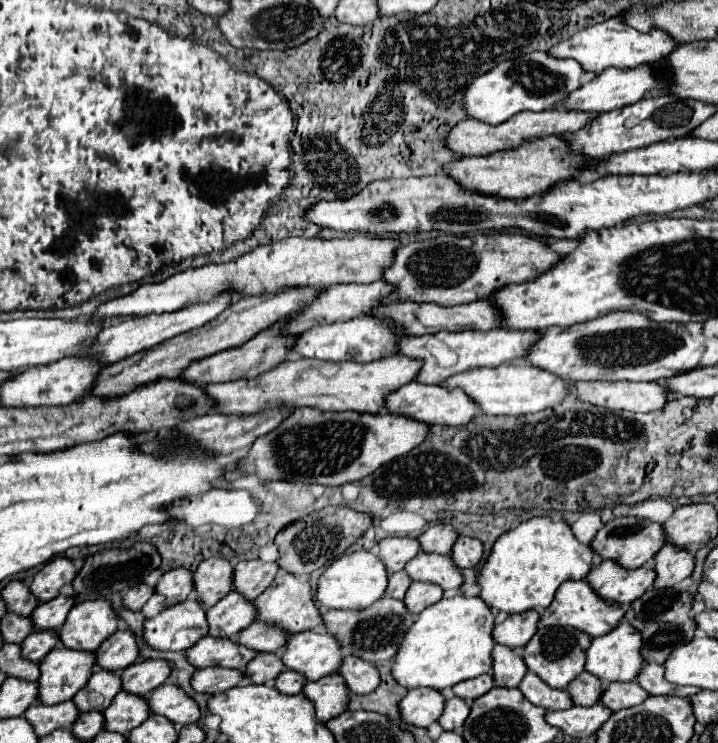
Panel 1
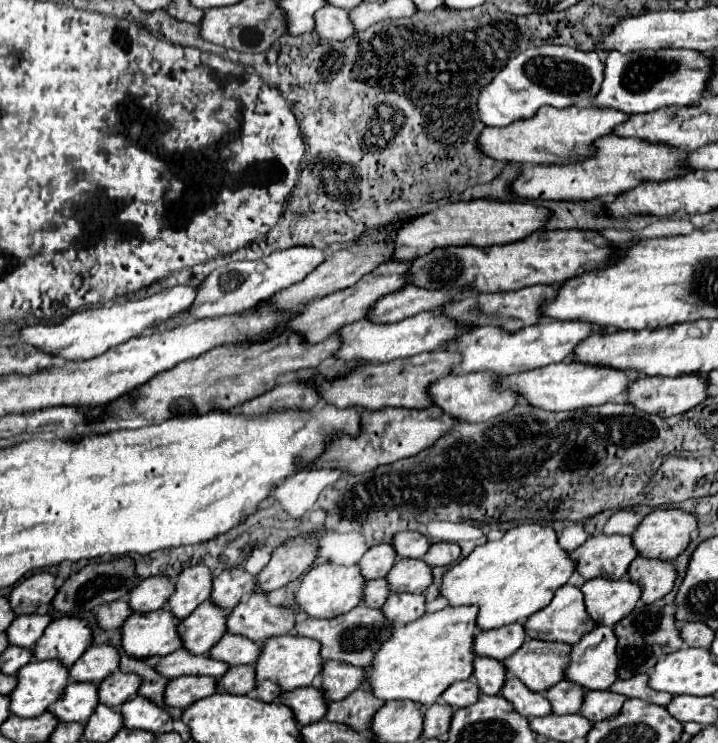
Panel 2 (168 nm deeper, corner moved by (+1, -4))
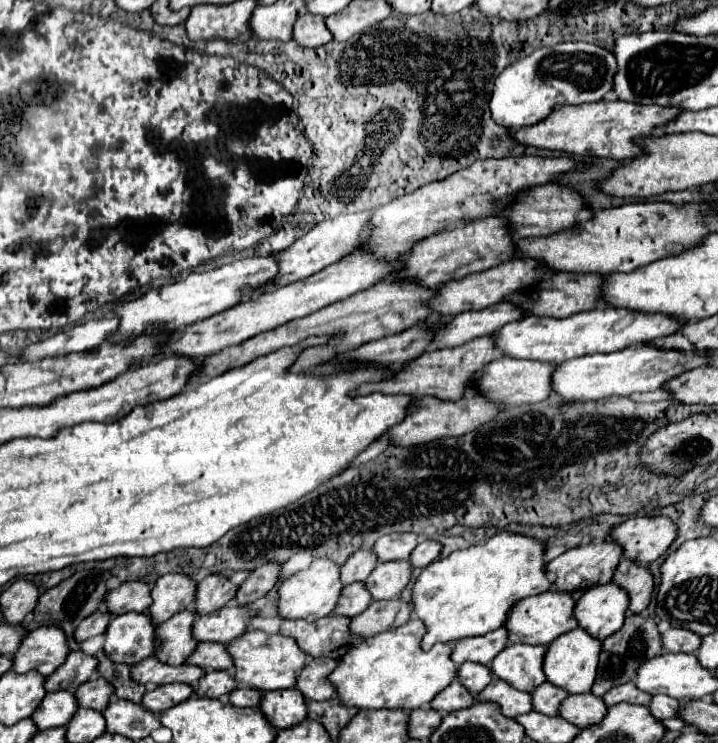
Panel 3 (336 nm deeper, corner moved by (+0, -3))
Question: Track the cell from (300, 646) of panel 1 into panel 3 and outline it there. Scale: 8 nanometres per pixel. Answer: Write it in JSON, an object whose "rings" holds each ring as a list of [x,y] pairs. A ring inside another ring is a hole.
{"rings":[[[247,631],[245,635],[229,643],[229,653],[235,663],[235,679],[261,691],[295,687],[297,675],[307,663],[307,653],[295,643],[295,639],[285,639],[285,635],[271,635],[265,631]]]}

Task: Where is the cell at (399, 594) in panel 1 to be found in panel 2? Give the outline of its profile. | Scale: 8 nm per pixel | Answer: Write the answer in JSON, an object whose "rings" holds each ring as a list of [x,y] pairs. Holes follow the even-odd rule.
{"rings":[[[372,580],[364,586],[364,604],[368,608],[382,608],[382,604],[386,602],[390,594],[390,588],[386,584],[386,580]]]}

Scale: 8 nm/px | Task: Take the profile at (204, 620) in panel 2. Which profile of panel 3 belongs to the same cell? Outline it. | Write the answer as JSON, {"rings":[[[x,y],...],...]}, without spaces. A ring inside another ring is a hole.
{"rings":[[[181,611],[157,627],[155,657],[169,665],[181,665],[197,649],[199,641],[193,637],[195,611]]]}

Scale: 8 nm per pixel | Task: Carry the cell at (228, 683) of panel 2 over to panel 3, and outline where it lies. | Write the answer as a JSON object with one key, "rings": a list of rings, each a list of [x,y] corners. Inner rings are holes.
{"rings":[[[207,671],[207,675],[197,683],[197,695],[201,697],[215,697],[229,695],[233,689],[237,689],[237,679],[229,671]]]}

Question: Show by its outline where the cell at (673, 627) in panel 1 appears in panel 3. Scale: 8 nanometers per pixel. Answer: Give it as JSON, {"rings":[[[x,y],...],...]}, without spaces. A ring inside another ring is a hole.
{"rings":[[[629,613],[621,631],[609,635],[603,641],[603,651],[601,651],[601,659],[599,659],[599,673],[597,673],[591,693],[605,695],[605,691],[609,691],[613,685],[633,681],[637,677],[637,669],[641,667],[641,663],[645,663],[661,653],[663,653],[663,643],[661,643],[661,633],[657,629],[657,621],[645,613]]]}

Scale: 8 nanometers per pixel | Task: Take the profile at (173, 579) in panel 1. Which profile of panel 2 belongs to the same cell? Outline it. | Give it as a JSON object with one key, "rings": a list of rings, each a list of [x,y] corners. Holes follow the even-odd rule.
{"rings":[[[166,576],[144,578],[144,580],[140,580],[140,582],[132,588],[128,606],[130,606],[134,612],[160,610],[160,608],[166,606],[172,590],[174,590],[174,584],[172,584],[170,578],[166,578]]]}

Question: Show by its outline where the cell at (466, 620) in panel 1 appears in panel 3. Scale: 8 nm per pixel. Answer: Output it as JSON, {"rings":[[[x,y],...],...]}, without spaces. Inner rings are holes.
{"rings":[[[413,619],[393,631],[357,641],[339,659],[337,669],[329,675],[343,705],[359,709],[403,707],[407,711],[413,711],[431,703],[431,699],[455,679],[457,665],[451,659],[453,647],[449,643],[437,643],[429,651],[423,651],[423,637],[425,623],[421,619]]]}

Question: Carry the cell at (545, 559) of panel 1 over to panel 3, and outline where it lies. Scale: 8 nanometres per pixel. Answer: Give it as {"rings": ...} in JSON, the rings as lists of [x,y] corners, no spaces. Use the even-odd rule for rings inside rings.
{"rings":[[[501,531],[479,545],[427,565],[413,585],[415,615],[427,625],[423,649],[431,649],[439,641],[449,643],[495,631],[505,625],[519,601],[549,591],[551,577],[543,559],[545,549],[547,543],[541,539]]]}

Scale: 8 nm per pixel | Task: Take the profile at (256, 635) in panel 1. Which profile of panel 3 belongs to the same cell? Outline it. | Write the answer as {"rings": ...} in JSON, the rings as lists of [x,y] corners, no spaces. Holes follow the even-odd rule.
{"rings":[[[199,643],[195,653],[187,659],[187,663],[197,663],[197,667],[205,669],[223,669],[233,671],[233,657],[229,655],[227,643]]]}

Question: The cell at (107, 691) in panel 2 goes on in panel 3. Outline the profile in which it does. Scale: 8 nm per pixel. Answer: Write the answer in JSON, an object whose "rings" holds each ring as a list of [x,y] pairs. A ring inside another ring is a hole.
{"rings":[[[95,675],[87,683],[83,683],[77,689],[75,695],[77,695],[79,707],[89,707],[89,709],[95,709],[95,711],[105,711],[105,707],[109,705],[113,693],[115,693],[115,687],[107,679],[103,679],[101,675]]]}

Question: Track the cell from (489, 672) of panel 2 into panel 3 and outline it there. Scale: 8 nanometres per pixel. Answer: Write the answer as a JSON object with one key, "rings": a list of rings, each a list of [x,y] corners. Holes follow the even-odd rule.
{"rings":[[[463,663],[459,669],[457,669],[457,679],[471,691],[471,693],[481,693],[493,679],[491,671],[487,665],[481,665],[481,663]]]}

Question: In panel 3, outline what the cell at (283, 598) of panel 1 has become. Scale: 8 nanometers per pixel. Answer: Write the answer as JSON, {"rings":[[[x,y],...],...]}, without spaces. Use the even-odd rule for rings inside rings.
{"rings":[[[227,605],[221,611],[197,617],[193,623],[193,635],[197,641],[229,643],[229,639],[237,639],[249,631],[253,617],[257,617],[257,611],[249,605]]]}

